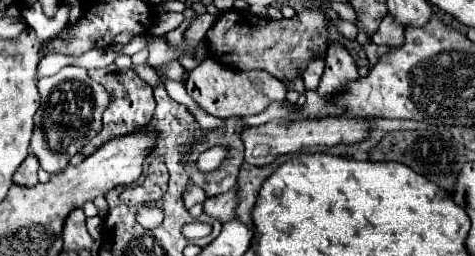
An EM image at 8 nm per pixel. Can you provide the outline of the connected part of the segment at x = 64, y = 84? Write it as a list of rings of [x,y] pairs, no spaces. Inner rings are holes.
[[[65,66],[57,74],[41,78],[37,88],[41,104],[39,112],[35,112],[31,150],[43,170],[49,174],[59,174],[67,168],[69,158],[73,158],[73,154],[77,154],[101,130],[101,114],[111,98],[101,84],[89,78],[85,68],[77,66]]]

